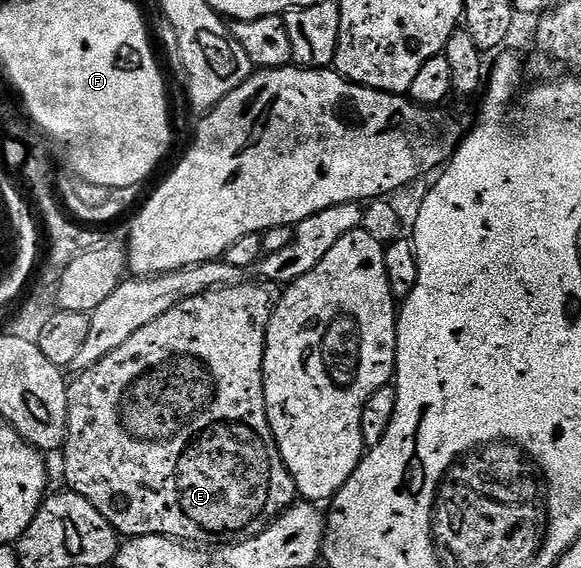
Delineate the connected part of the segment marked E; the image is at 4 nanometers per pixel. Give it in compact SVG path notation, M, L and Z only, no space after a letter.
M243 280L237 286L219 286L175 304L171 312L163 312L163 316L159 316L159 320L151 320L151 324L143 324L143 328L119 344L115 352L103 356L99 364L80 371L76 375L77 379L68 383L69 415L63 447L65 482L69 485L66 487L72 493L83 496L87 504L95 504L99 516L103 516L103 520L107 520L107 524L111 524L118 535L125 538L167 536L181 542L200 544L205 548L233 546L237 542L259 536L259 532L266 530L279 515L298 501L295 480L283 464L265 411L265 337L277 306L279 286L275 282L256 281Z

